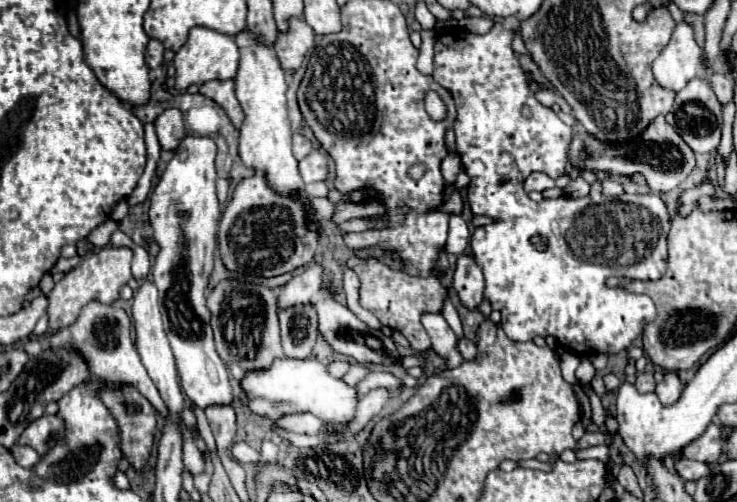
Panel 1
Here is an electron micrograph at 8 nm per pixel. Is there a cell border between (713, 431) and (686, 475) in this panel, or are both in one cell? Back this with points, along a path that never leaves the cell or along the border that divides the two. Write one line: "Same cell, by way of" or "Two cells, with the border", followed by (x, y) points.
Two cells, with the border (679, 456), (683, 459), (690, 459), (693, 461), (700, 461), (701, 463), (707, 463), (707, 465), (710, 466)

